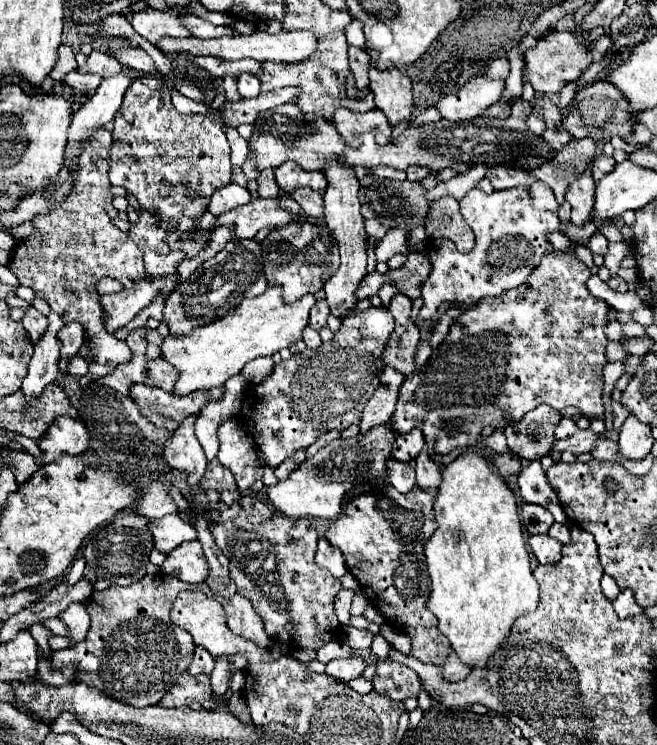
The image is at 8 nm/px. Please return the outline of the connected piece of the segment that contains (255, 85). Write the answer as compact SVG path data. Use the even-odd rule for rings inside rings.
M249 72L239 74L239 94L241 94L243 98L257 96L257 94L259 94L259 78L255 78L255 76L249 74Z

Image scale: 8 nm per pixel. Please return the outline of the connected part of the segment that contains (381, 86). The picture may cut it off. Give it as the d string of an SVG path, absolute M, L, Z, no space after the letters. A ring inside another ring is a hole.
M367 50L373 62L373 70L369 70L371 78L371 92L375 94L375 104L379 110L385 112L387 120L391 124L397 124L401 120L411 118L411 108L413 108L413 94L411 94L411 78L399 70L379 70L375 66L377 60L377 50Z

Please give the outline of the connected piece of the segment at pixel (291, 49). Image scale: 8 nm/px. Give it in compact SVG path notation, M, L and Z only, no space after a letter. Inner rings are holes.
M255 30L249 36L223 36L213 40L199 40L199 38L163 38L163 42L157 44L157 48L165 54L177 54L185 52L191 56L215 56L221 60L239 60L239 58L253 58L259 62L301 62L307 60L317 50L317 38L313 32L305 30L281 30L277 34Z

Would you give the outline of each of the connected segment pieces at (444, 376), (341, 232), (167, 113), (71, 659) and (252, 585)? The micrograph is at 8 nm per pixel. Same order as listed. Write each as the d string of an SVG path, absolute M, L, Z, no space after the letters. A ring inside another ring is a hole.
M567 248L565 252L561 250L551 250L549 254L543 256L541 264L531 272L531 276L527 278L525 284L521 284L519 288L507 290L503 296L493 296L493 298L483 298L479 304L475 304L473 308L465 310L449 328L447 338L439 344L439 348L431 354L431 358L427 360L427 366L423 366L417 374L413 374L411 378L407 378L399 390L399 400L397 400L397 408L395 414L391 418L391 424L395 426L395 432L409 432L413 428L419 428L425 436L425 442L437 452L437 454L449 454L455 448L467 448L477 444L477 440L481 438L481 430L487 426L493 426L495 430L505 428L513 422L519 422L527 412L531 412L533 408L541 406L541 404L549 404L555 410L565 410L567 406L575 406L581 410L583 416L587 418L603 418L605 416L605 406L603 406L603 368L609 362L605 356L605 348L609 344L609 338L605 334L605 328L609 324L607 312L611 310L607 302L591 296L591 292L587 290L585 282L589 280L589 268L575 256L575 248ZM443 422L449 424L457 424L457 432L453 434L453 438L447 438L447 432L443 430Z
M329 162L329 166L323 170L329 184L327 184L327 192L325 192L325 222L327 228L331 230L331 234L335 236L337 244L339 244L339 254L341 254L341 266L339 270L325 282L323 290L327 294L327 302L329 308L335 316L343 316L349 308L353 308L357 304L355 300L355 290L359 286L359 282L363 280L363 276L367 274L367 254L365 254L365 218L359 212L359 198L357 198L357 190L359 190L359 180L355 178L351 168L341 166L339 162Z
M141 76L131 82L123 96L119 114L115 116L113 148L111 148L111 184L121 186L137 200L169 198L167 210L179 210L179 224L191 220L191 226L177 226L181 232L191 232L193 220L199 220L209 198L217 188L229 184L231 160L229 144L223 132L219 110L209 108L211 116L185 120L171 104L173 76ZM181 182L189 182L197 192L197 200L189 200Z
M163 572L145 574L143 580L131 586L111 586L103 592L97 592L87 602L87 612L91 616L91 628L87 638L71 648L53 652L53 666L77 664L77 680L103 690L103 694L131 704L131 706L151 706L159 704L163 694L179 674L183 674L191 662L195 650L191 634L183 628L177 628L169 620L171 606L175 596L181 590L199 588L205 594L211 594L211 588L205 582L191 586L175 576Z
M243 496L233 506L225 506L223 502L211 510L217 514L213 520L213 536L217 546L229 556L229 572L233 582L237 584L237 592L251 600L255 610L261 614L265 622L265 632L291 644L295 648L321 648L329 640L341 640L343 628L335 618L333 598L341 590L341 582L333 578L327 570L321 570L313 556L317 550L317 532L315 526L307 518L289 518L273 506L263 504L257 498Z

